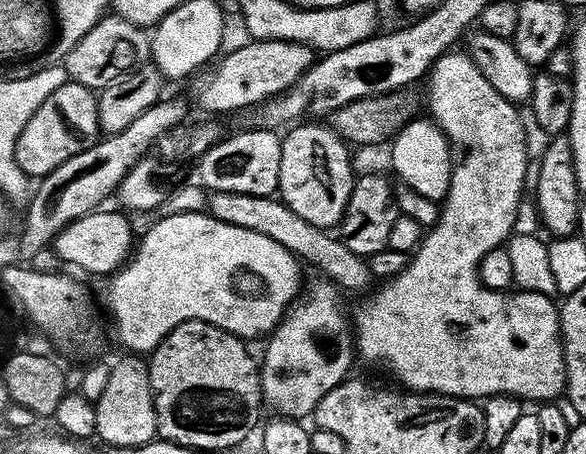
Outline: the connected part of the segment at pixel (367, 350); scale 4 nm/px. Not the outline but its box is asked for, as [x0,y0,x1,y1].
[354,51,565,403]

